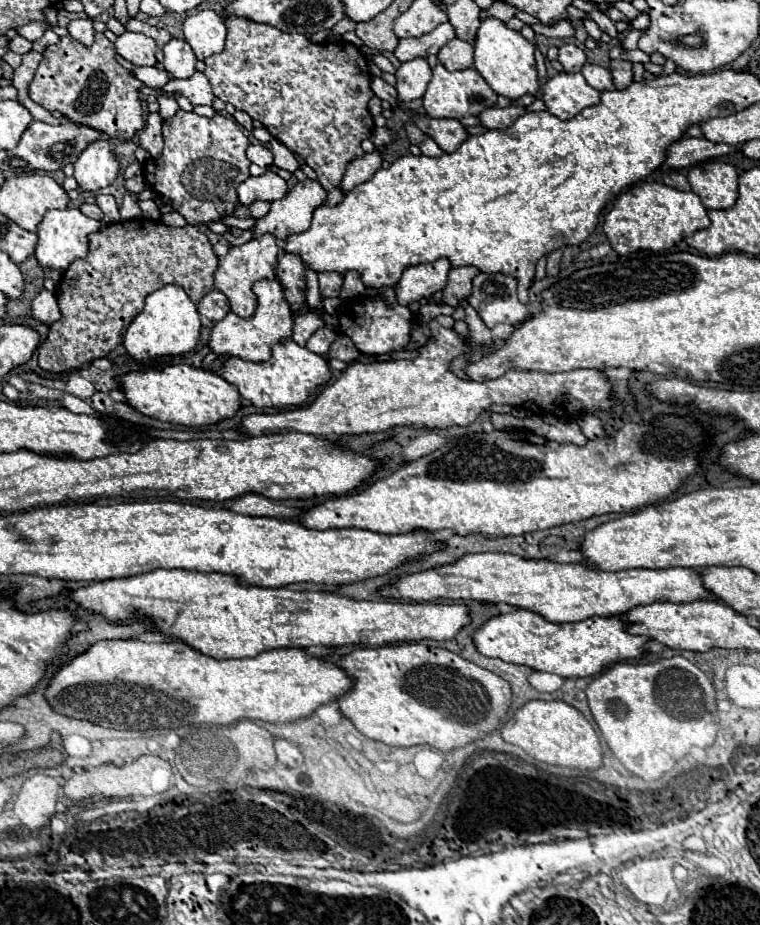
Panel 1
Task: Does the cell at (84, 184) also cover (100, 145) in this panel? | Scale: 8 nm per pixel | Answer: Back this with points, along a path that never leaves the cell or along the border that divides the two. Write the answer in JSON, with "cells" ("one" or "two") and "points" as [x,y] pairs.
{"cells":"one","points":[[92,157]]}

